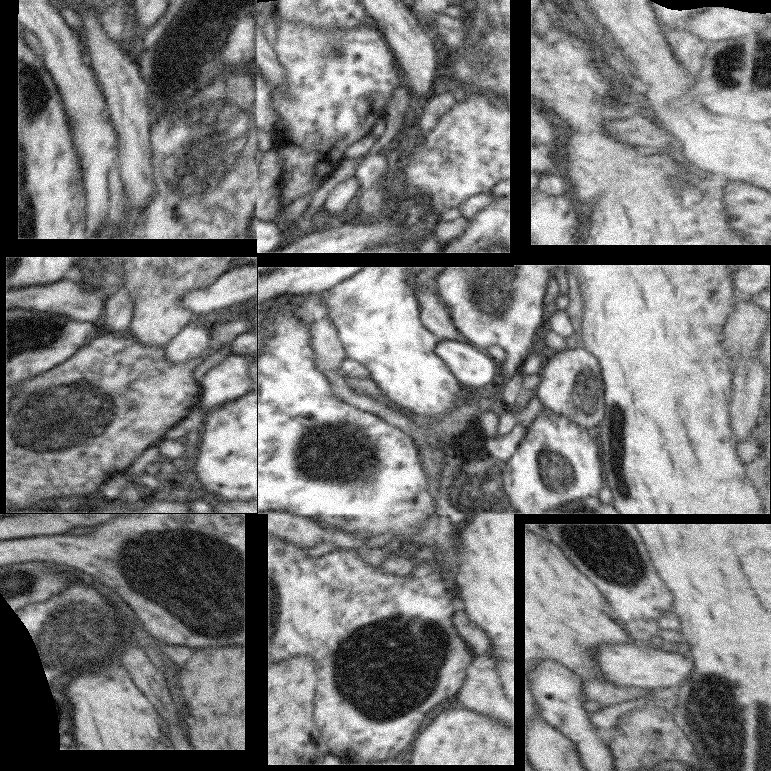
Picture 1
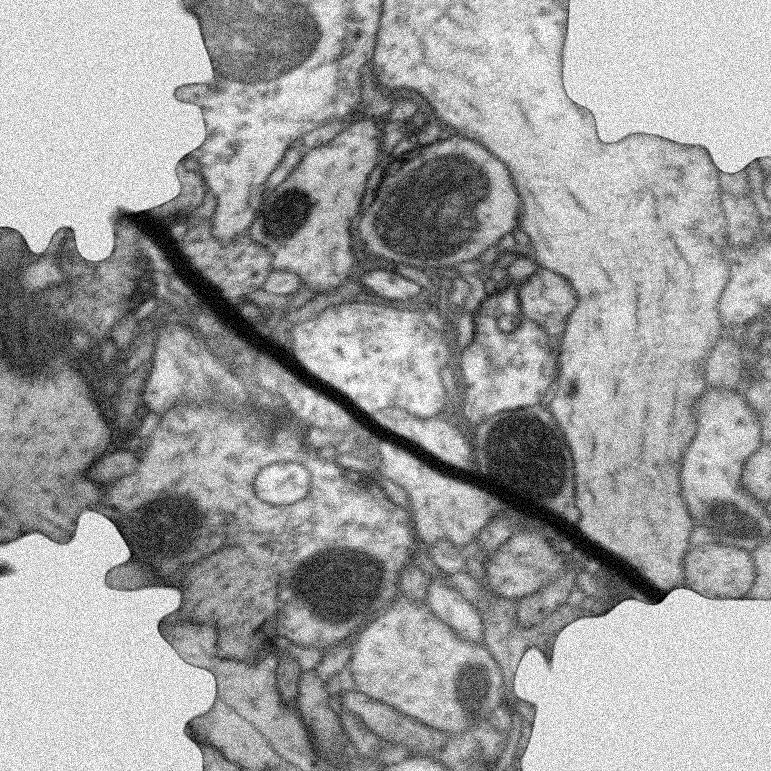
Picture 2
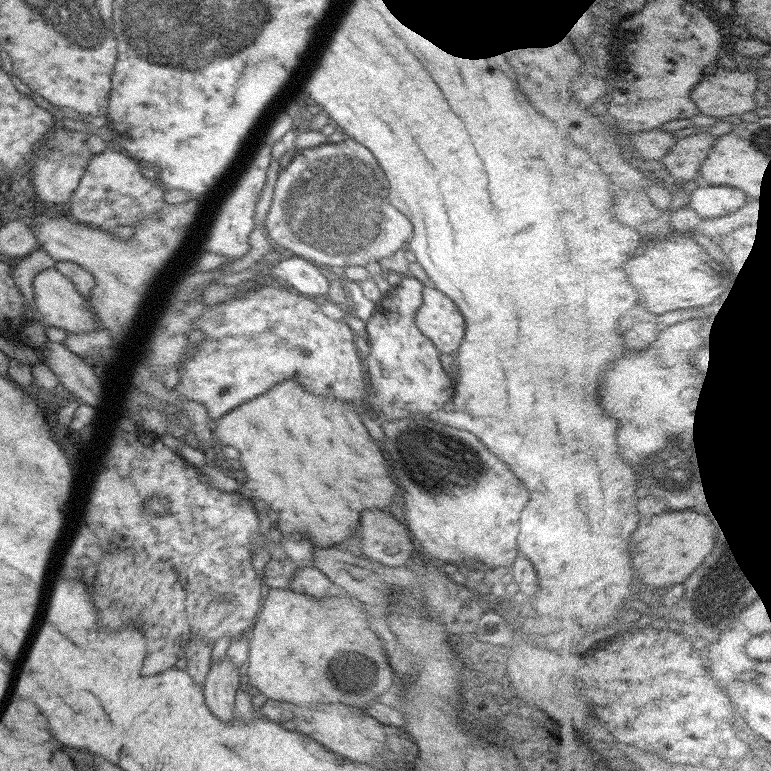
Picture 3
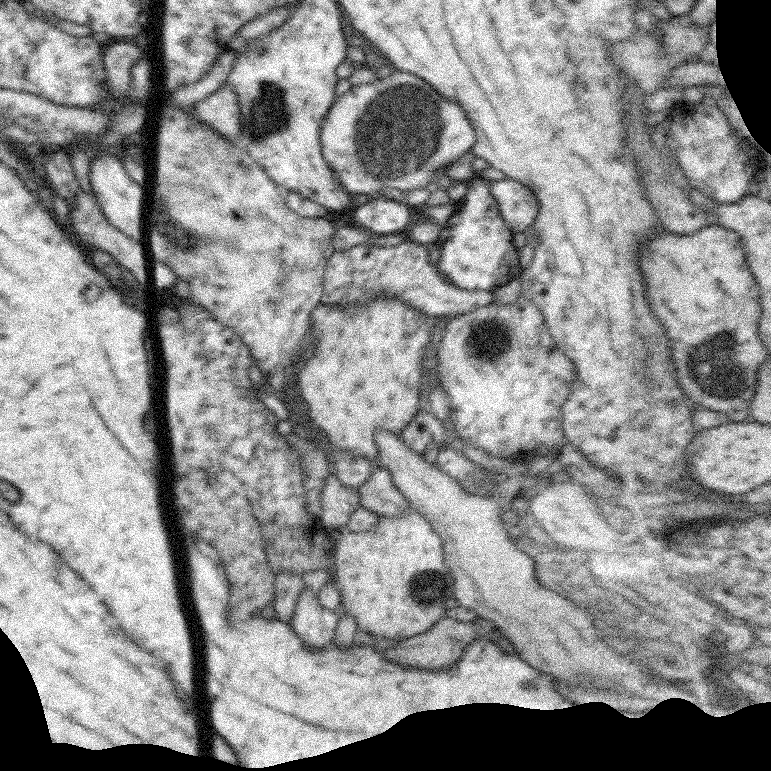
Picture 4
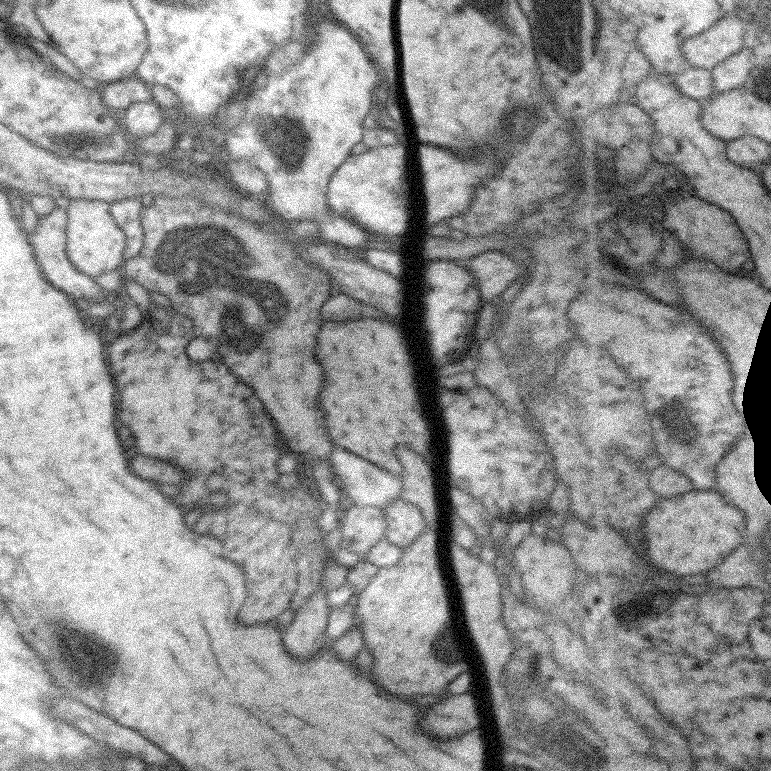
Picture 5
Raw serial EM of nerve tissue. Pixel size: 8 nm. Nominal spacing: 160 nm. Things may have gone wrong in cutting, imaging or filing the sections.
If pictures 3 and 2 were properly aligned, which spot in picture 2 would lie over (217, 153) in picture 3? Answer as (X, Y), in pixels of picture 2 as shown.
(256, 158)

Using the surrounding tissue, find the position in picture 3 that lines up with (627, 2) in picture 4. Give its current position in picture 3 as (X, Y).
(612, 132)

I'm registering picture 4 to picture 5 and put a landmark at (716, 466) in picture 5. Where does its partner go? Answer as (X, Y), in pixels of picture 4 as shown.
(750, 406)

